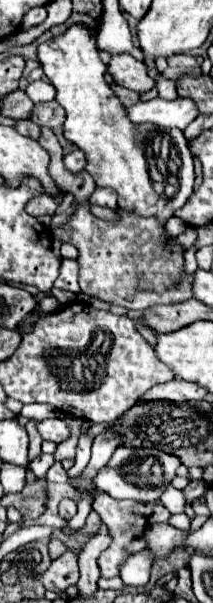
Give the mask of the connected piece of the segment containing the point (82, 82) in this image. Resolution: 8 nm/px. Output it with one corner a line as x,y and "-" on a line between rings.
73,25
61,37
51,39
39,47
39,61
45,75
57,89
57,103
67,113
63,135
69,143
77,145
85,153
85,171
95,179
97,187
115,189
119,193
121,209
133,211
143,217
153,215
163,223
173,217
173,213
185,205
193,191
193,157
185,145
181,149
183,165
177,171
177,191
173,195
155,191
155,183
149,177
145,149
139,139
139,127
131,123
131,119
127,117
127,107
119,101
119,97
105,81
107,67
99,59
99,53
95,49
95,35
87,33
83,25

